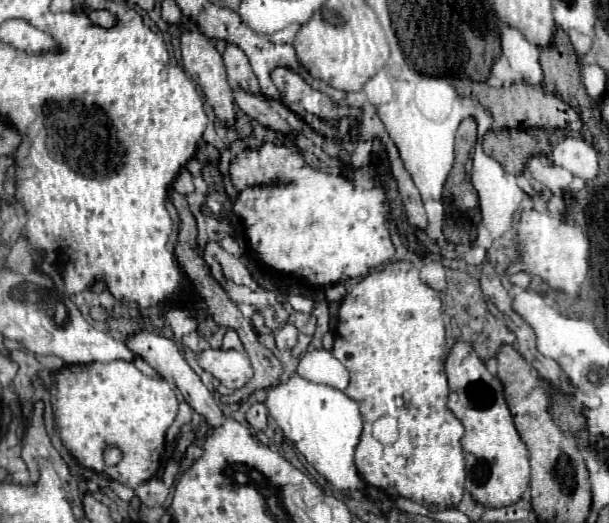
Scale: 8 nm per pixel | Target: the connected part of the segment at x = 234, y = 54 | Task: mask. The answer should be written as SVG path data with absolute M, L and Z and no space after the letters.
M228 43L222 57L224 57L224 67L228 73L228 79L234 85L240 85L244 91L250 91L250 93L260 93L258 79L240 47L234 47L232 43Z

